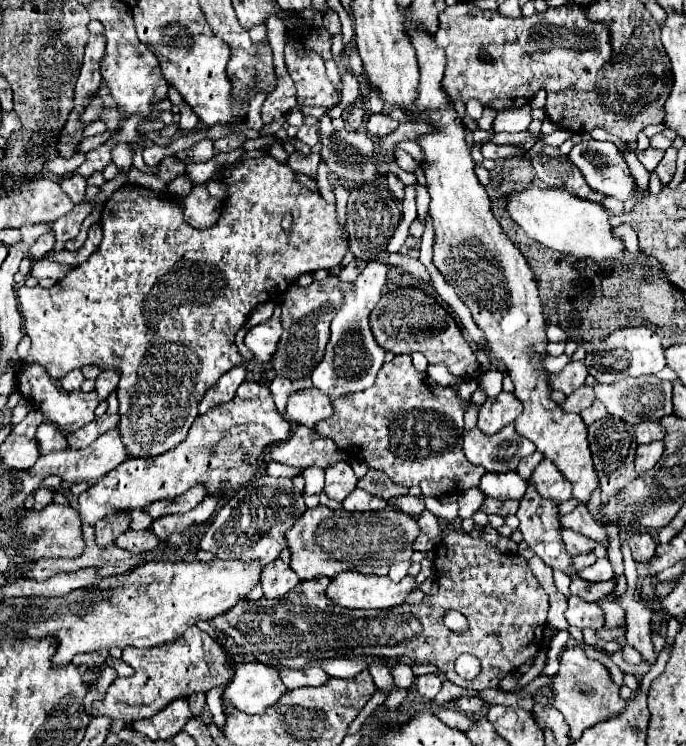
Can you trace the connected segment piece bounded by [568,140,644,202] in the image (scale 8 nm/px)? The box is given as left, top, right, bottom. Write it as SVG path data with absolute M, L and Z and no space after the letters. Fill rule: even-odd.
M588 140L588 142L578 142L574 144L574 148L570 150L568 154L570 162L582 172L584 180L588 182L588 186L592 190L598 190L606 196L614 196L618 200L626 200L626 198L632 198L634 192L638 192L638 196L634 196L634 200L638 202L644 192L638 190L636 186L636 180L632 178L630 170L628 170L628 164L624 162L624 158L620 156L618 148L612 144L612 142L596 142L596 140Z

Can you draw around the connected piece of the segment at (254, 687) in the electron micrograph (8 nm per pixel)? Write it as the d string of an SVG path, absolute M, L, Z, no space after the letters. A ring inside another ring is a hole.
M246 662L236 668L234 680L224 690L224 704L232 704L246 714L262 714L286 692L276 668L262 662Z

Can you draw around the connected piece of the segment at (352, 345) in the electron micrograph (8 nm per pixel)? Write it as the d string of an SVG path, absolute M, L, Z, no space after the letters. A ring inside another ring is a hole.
M368 262L364 272L356 278L354 290L346 294L342 308L336 312L332 320L332 336L326 346L326 356L312 372L312 382L318 390L322 390L330 400L336 400L350 392L366 390L374 384L376 374L384 362L384 350L374 342L374 336L368 326L368 316L376 302L382 296L382 288L386 284L386 264Z

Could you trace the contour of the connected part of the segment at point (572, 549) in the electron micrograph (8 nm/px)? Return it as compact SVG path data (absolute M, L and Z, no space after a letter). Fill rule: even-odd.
M562 530L562 538L566 542L566 548L572 556L578 556L578 554L588 554L594 550L594 540L582 536L582 534L576 534L576 532L568 532L568 530Z

